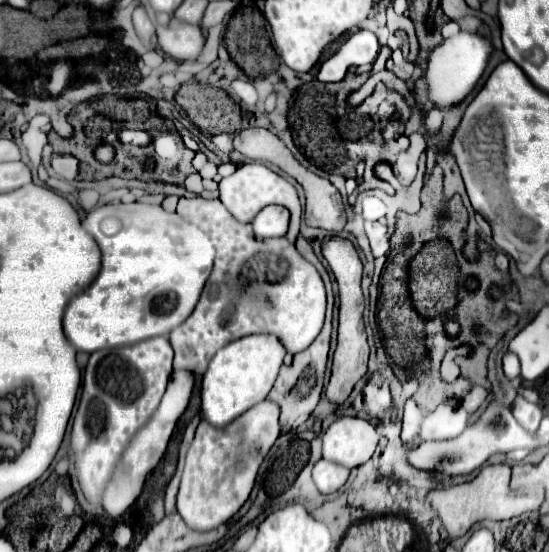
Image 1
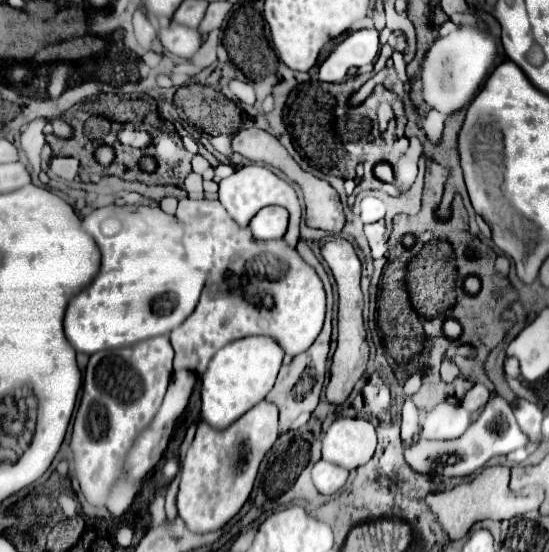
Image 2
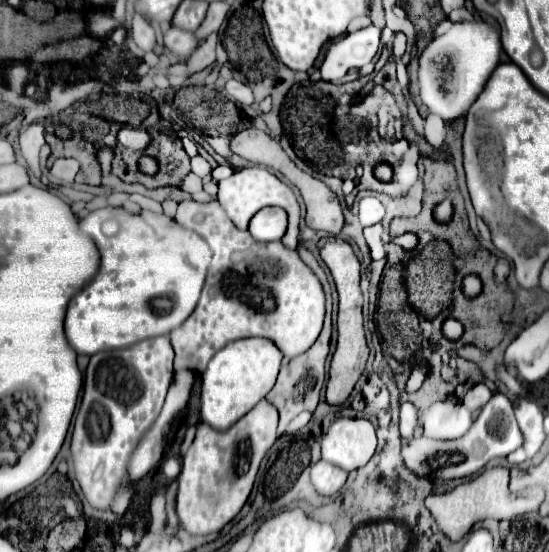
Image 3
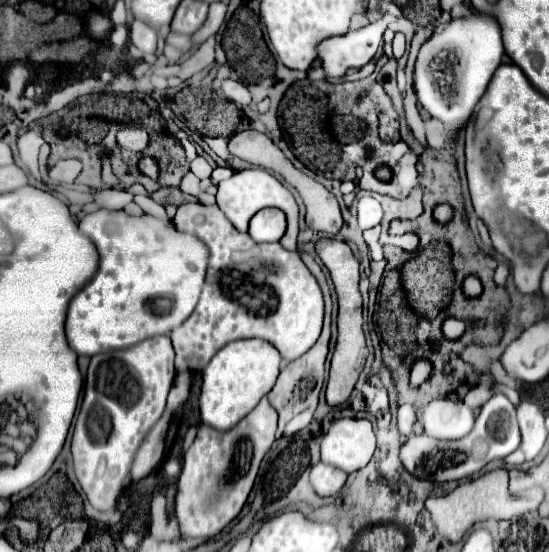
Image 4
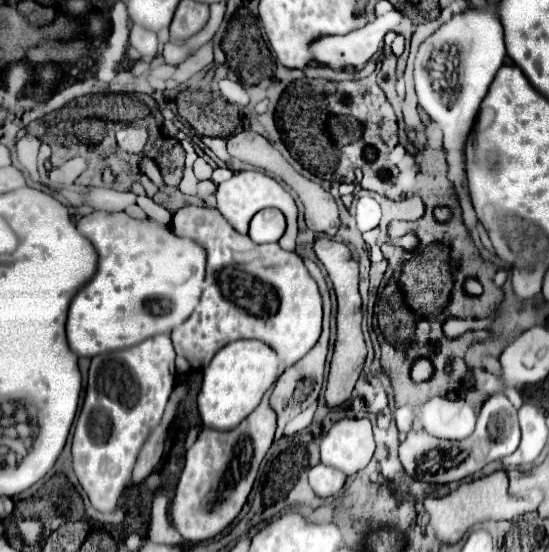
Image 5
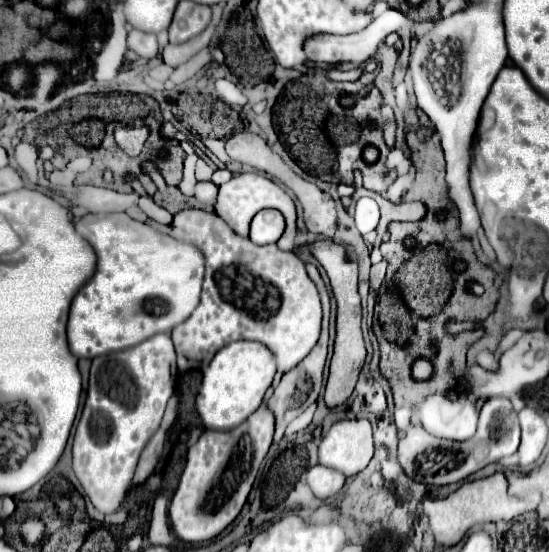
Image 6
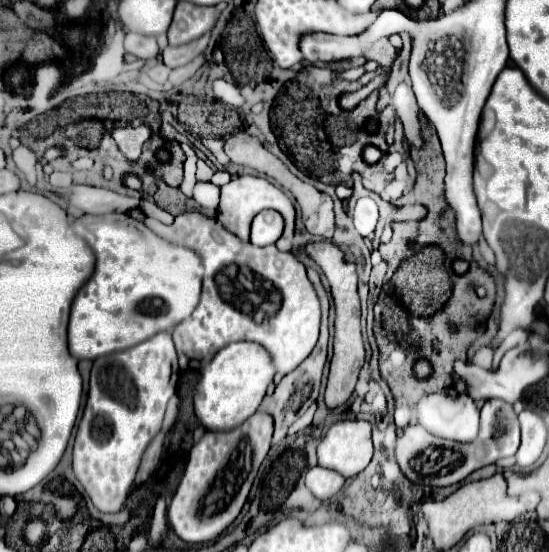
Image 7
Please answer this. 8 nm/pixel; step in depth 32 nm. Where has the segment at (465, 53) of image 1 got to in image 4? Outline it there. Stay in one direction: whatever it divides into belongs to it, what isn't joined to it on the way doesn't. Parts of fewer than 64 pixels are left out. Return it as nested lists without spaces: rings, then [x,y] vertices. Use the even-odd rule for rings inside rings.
[[[484,14],[452,20],[442,34],[434,34],[426,40],[426,44],[422,44],[414,70],[416,94],[428,114],[442,122],[450,144],[456,142],[458,130],[468,124],[472,110],[484,94],[492,74],[500,66],[502,56],[504,46],[500,26],[492,16]]]

